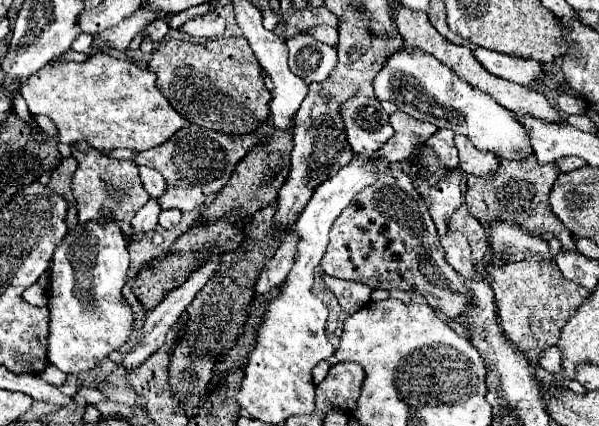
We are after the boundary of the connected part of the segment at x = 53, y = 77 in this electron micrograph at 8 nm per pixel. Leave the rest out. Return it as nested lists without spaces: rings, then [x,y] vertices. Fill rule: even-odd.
[[[100,52],[86,62],[46,64],[34,76],[22,80],[20,84],[20,94],[24,96],[30,112],[48,116],[60,132],[60,142],[68,146],[86,140],[98,150],[110,152],[116,148],[130,148],[144,152],[164,144],[176,130],[184,128],[184,118],[170,106],[170,102],[158,90],[154,72],[150,72],[148,68],[140,68],[130,58],[114,58],[106,52]]]

